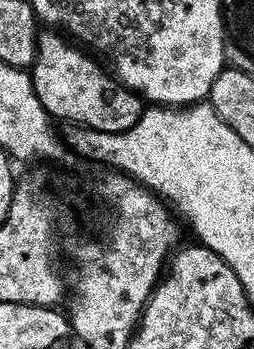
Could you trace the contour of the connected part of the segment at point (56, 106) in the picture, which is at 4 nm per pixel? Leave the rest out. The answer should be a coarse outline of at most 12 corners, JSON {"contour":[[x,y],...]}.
{"contour":[[57,30],[31,75],[54,121],[126,132],[142,97]]}

